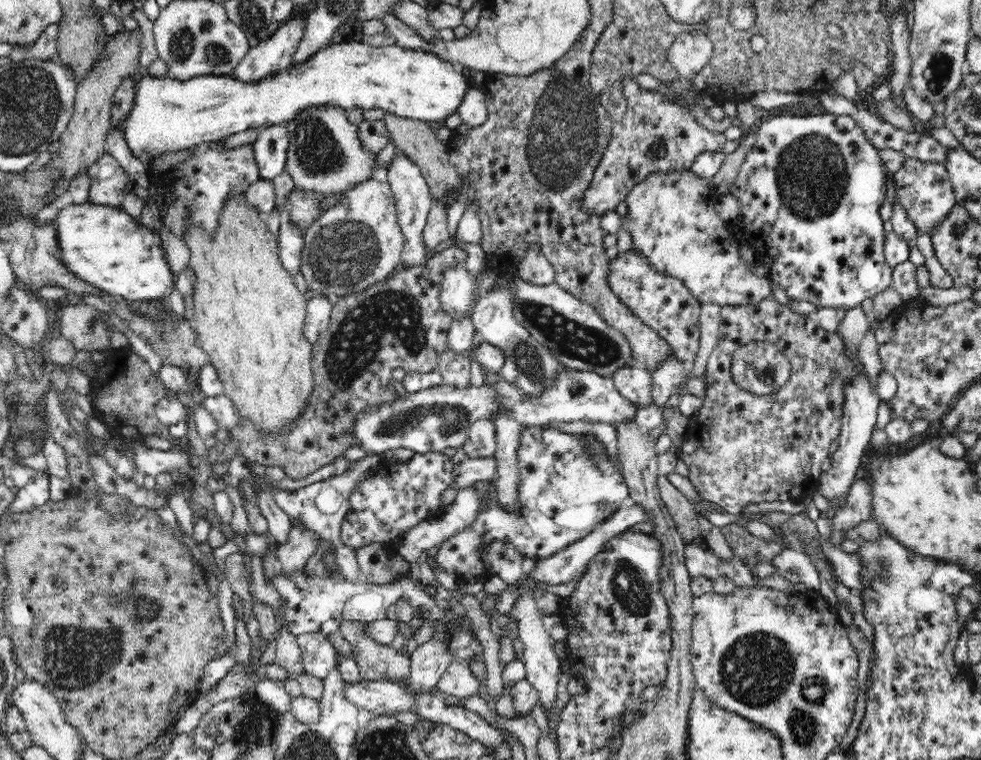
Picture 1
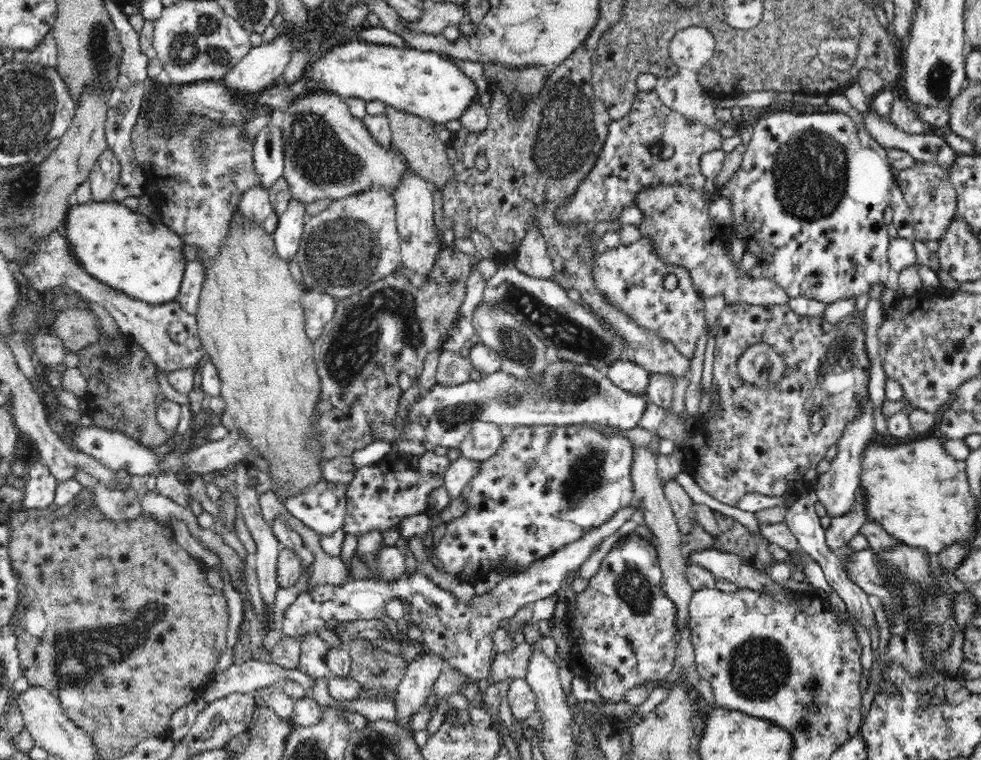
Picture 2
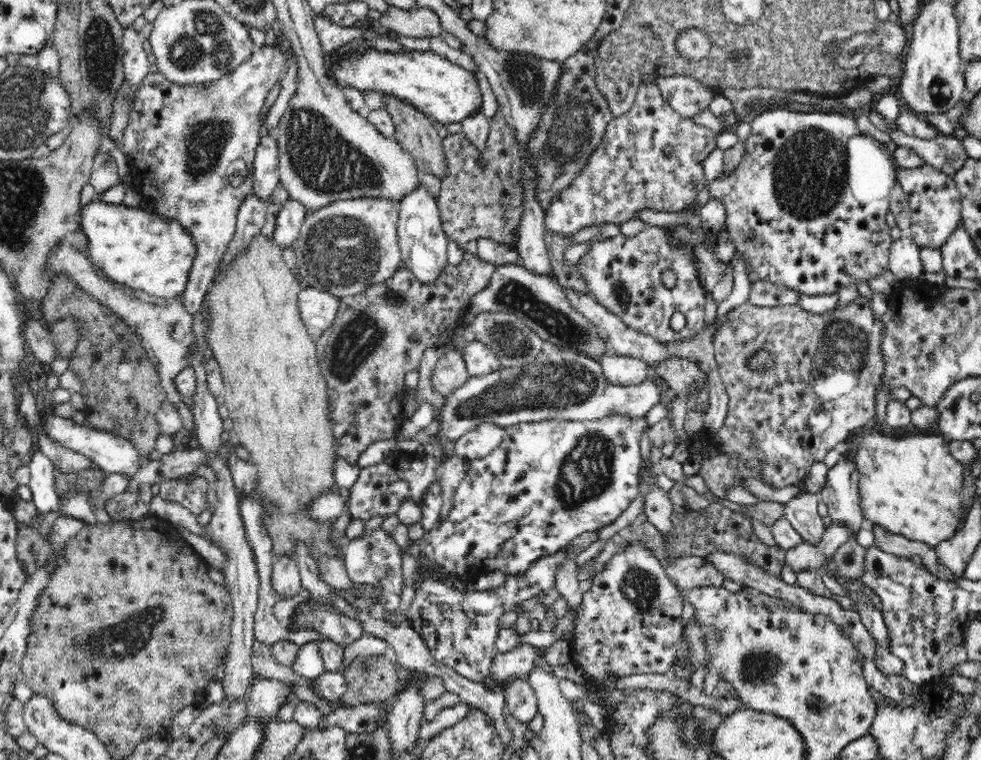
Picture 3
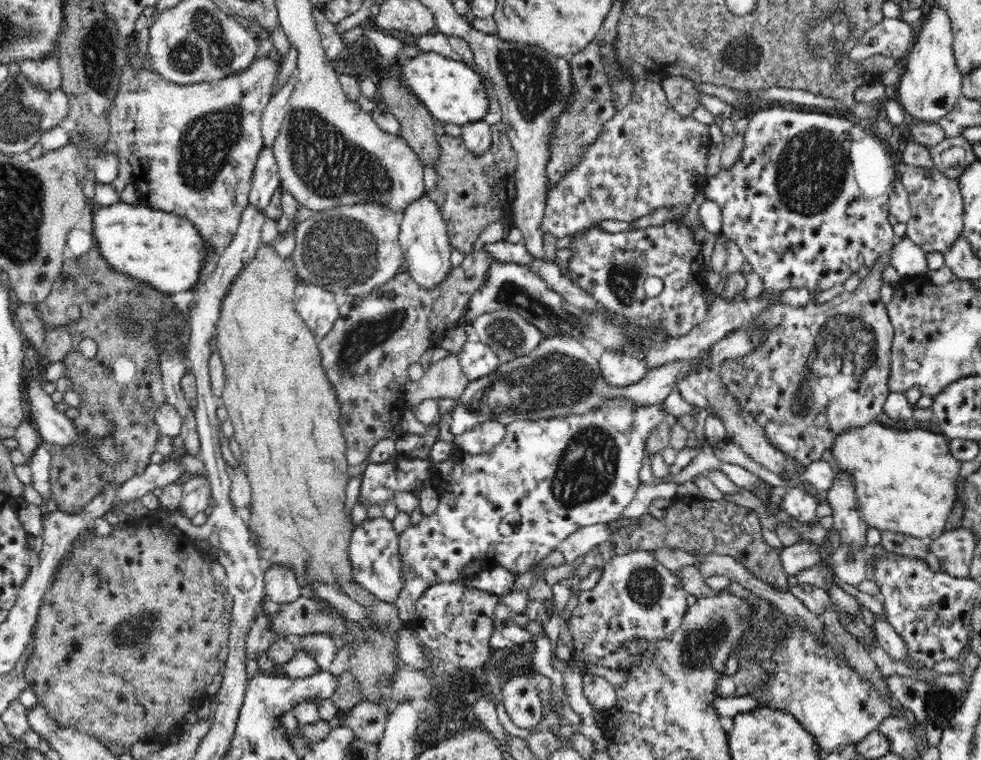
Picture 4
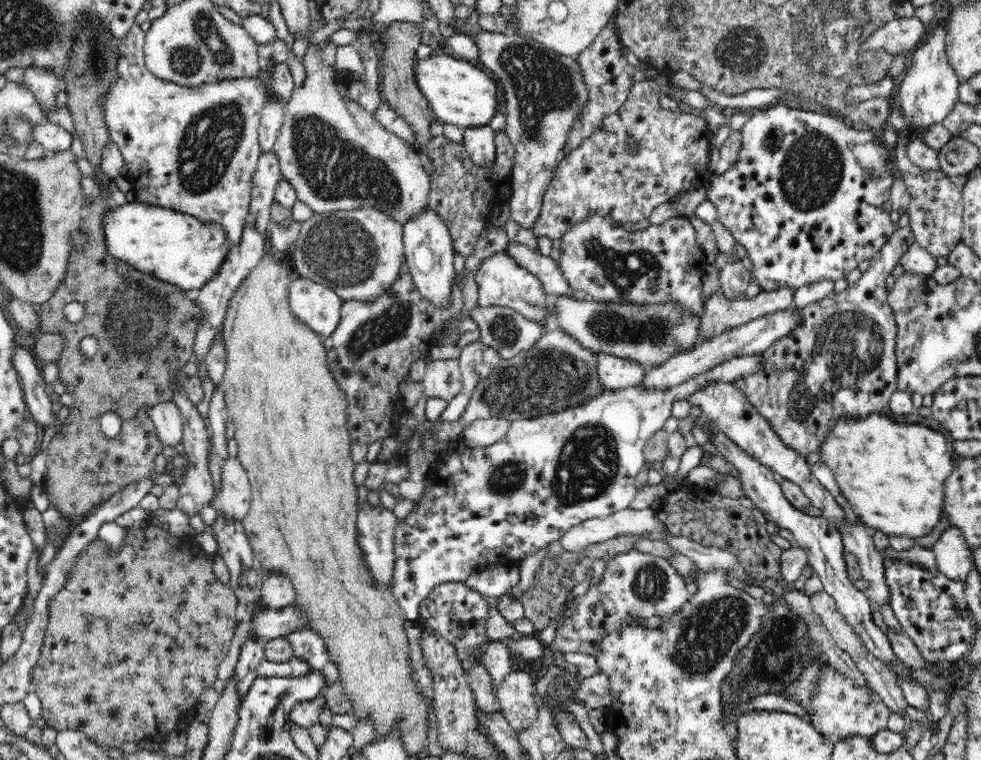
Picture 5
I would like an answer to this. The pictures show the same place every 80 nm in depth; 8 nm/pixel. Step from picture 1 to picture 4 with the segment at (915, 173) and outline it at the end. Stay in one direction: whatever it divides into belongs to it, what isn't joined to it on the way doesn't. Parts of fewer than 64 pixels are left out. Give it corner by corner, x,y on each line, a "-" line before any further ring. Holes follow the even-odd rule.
902,160
896,166
896,172
908,192
911,208
906,236
925,252
946,254
963,232
963,199
959,183
947,178
936,167
914,167

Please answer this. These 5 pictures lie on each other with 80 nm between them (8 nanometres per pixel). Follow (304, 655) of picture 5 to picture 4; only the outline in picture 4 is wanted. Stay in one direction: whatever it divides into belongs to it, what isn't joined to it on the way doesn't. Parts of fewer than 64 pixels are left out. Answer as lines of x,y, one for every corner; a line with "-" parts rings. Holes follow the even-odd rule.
308,634
294,637
298,650
310,652
317,661
320,671
331,670
338,653
339,643
332,636

